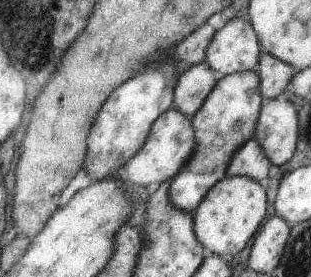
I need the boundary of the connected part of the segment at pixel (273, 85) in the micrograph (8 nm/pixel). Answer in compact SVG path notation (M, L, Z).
M260 52L256 71L262 98L274 99L282 94L295 69L269 53Z

